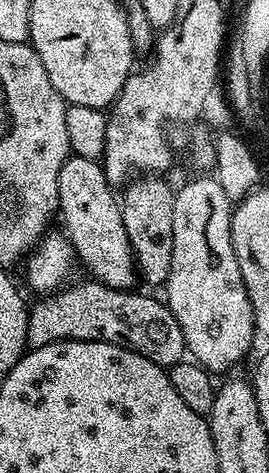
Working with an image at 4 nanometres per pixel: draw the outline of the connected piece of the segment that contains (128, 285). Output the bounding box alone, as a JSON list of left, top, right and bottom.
[58,154,138,291]

